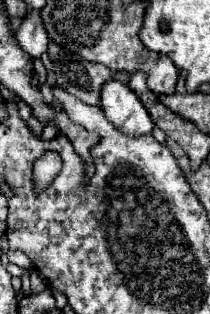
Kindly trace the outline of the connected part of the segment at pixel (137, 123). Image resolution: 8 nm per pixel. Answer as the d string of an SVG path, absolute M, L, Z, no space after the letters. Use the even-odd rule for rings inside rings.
M110 80L102 88L100 106L104 108L106 118L122 134L144 136L144 134L150 134L154 128L146 108L140 104L140 98L122 82Z

